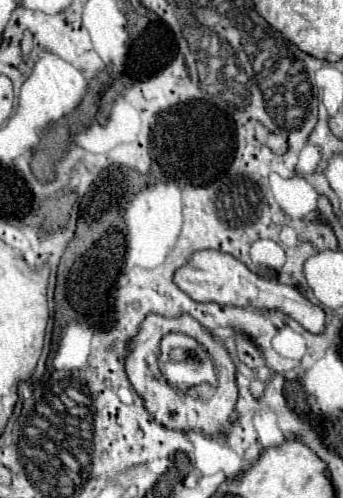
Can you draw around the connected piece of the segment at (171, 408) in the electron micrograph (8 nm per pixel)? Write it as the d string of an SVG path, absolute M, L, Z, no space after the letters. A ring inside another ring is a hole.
M150 314L150 318L146 318L142 322L134 342L130 342L130 352L126 358L126 374L128 374L130 384L138 392L138 396L144 400L144 406L152 414L152 418L170 430L180 430L180 432L192 430L192 432L200 432L204 436L216 436L228 426L228 422L234 414L234 406L238 400L236 366L234 366L228 350L224 348L224 344L218 342L208 330L202 330L202 326L198 326L198 322L194 322L194 318L190 318L188 314L184 314L182 318L162 318L158 314ZM170 332L182 332L182 334L198 340L200 346L210 354L216 376L218 376L218 386L210 388L210 400L196 400L194 396L190 396L190 392L180 392L180 390L172 388L166 382L164 374L160 372L160 366L158 366L160 340Z

